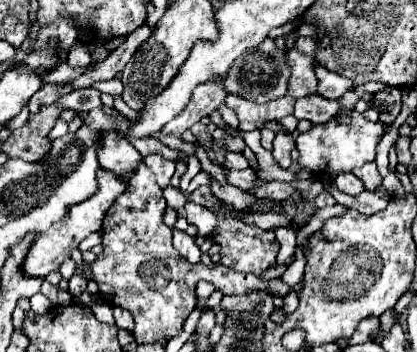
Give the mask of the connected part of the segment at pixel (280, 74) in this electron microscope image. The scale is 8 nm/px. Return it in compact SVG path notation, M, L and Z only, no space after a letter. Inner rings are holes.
M267 37L261 45L255 49L247 49L247 53L241 53L231 69L225 75L225 89L229 95L239 95L249 101L271 101L277 97L283 97L287 93L291 69L285 61L285 51L275 45L271 37Z

